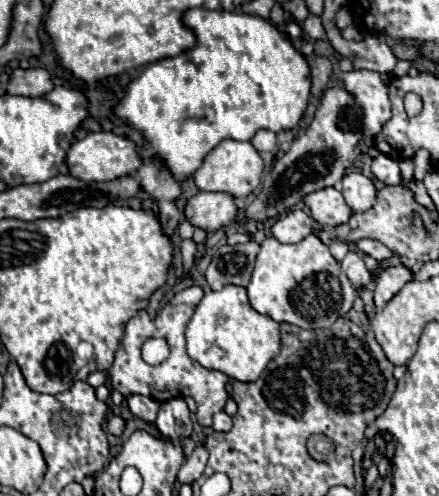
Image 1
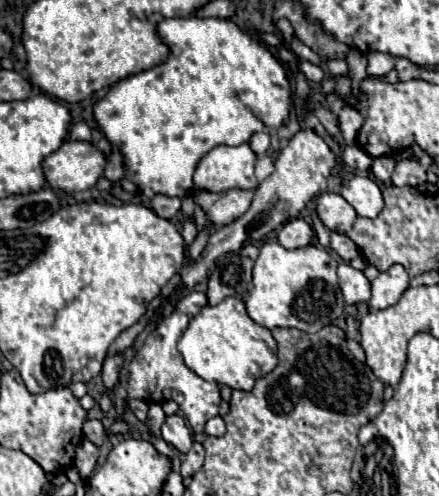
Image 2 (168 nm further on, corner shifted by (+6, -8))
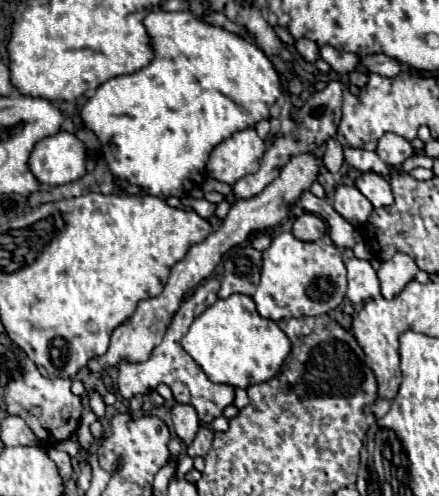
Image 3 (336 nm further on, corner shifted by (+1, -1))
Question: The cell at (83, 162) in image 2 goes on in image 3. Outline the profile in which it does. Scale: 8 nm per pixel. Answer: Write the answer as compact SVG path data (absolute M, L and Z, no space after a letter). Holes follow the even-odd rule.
M60 131L34 147L28 167L44 185L72 183L86 175L86 147L76 135Z

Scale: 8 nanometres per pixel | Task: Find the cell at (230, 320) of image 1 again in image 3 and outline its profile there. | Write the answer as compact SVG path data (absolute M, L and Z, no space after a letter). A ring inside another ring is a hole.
M240 293L218 299L196 317L190 331L182 337L182 347L214 383L228 383L242 389L274 377L290 353L286 333L274 321L260 317L252 297Z

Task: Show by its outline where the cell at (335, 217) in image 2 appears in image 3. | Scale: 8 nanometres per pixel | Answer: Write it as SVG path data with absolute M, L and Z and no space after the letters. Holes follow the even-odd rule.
M338 185L334 193L334 209L352 225L362 225L368 215L372 213L370 201L354 187L348 185Z

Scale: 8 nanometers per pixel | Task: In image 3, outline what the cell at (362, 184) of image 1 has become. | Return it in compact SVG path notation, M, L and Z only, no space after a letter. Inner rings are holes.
M362 173L360 177L356 177L354 185L374 205L374 209L380 209L380 207L394 203L390 183L376 173Z

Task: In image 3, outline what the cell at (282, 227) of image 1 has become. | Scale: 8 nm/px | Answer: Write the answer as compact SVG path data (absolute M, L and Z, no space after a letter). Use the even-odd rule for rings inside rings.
M302 213L292 227L292 235L300 241L316 241L326 233L326 223L312 213Z

